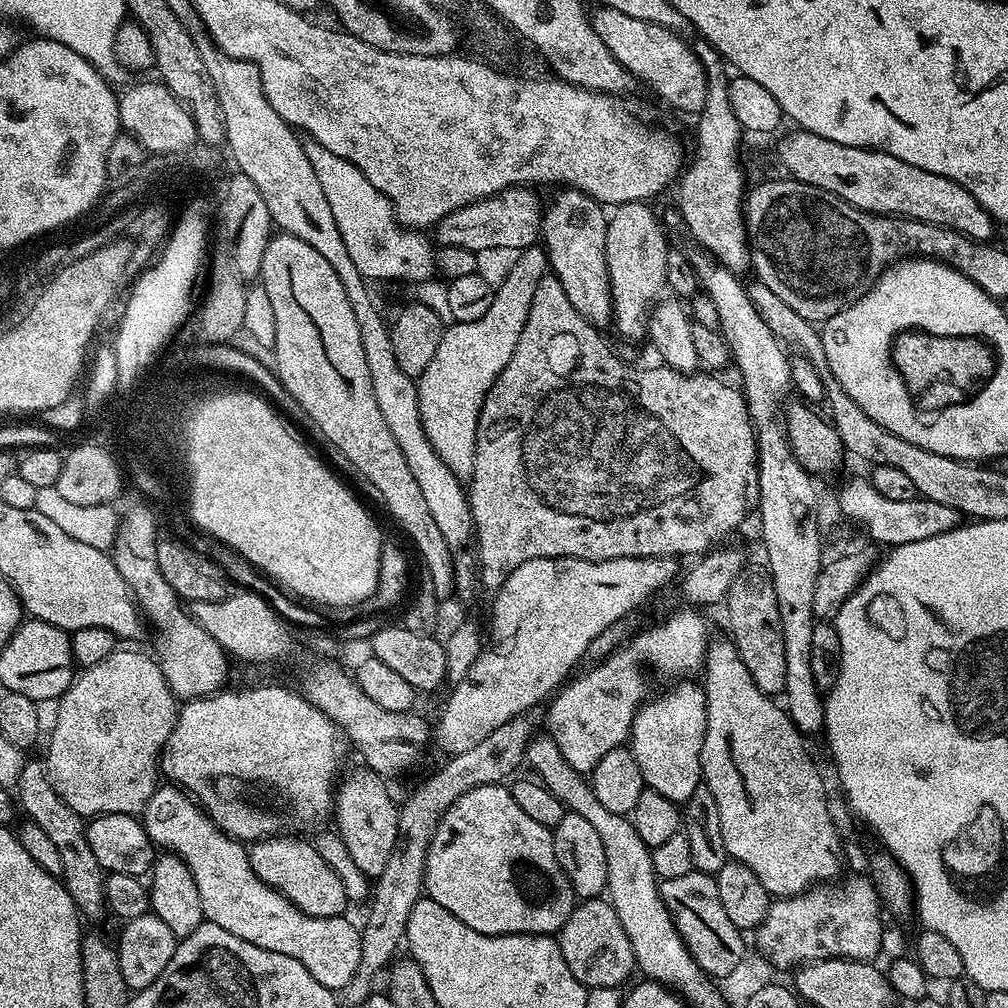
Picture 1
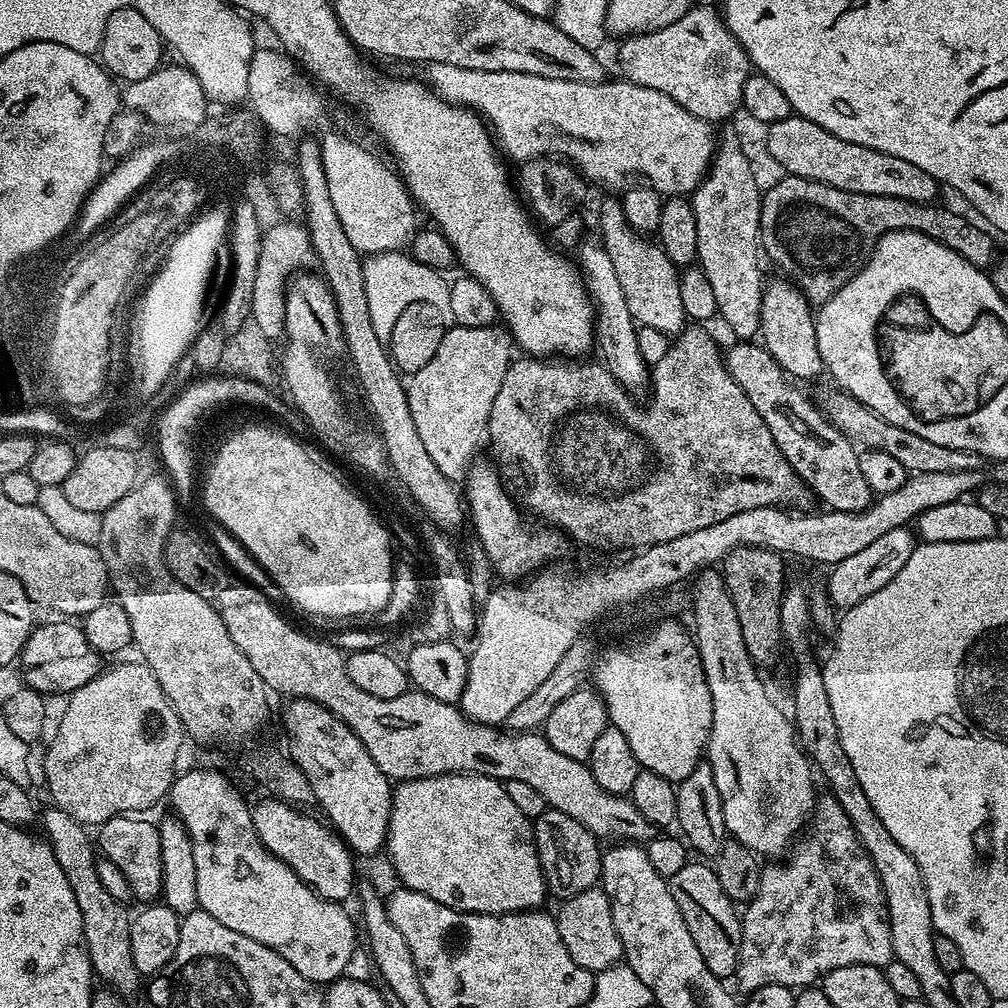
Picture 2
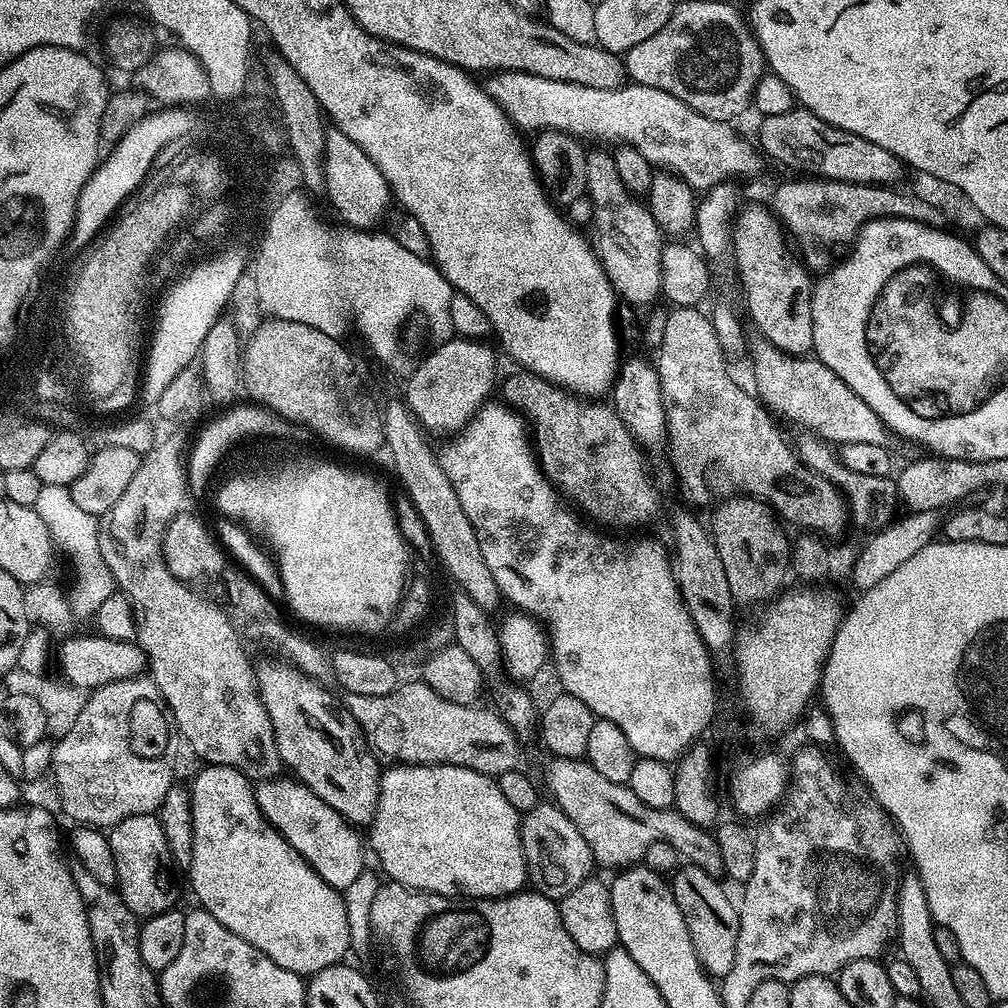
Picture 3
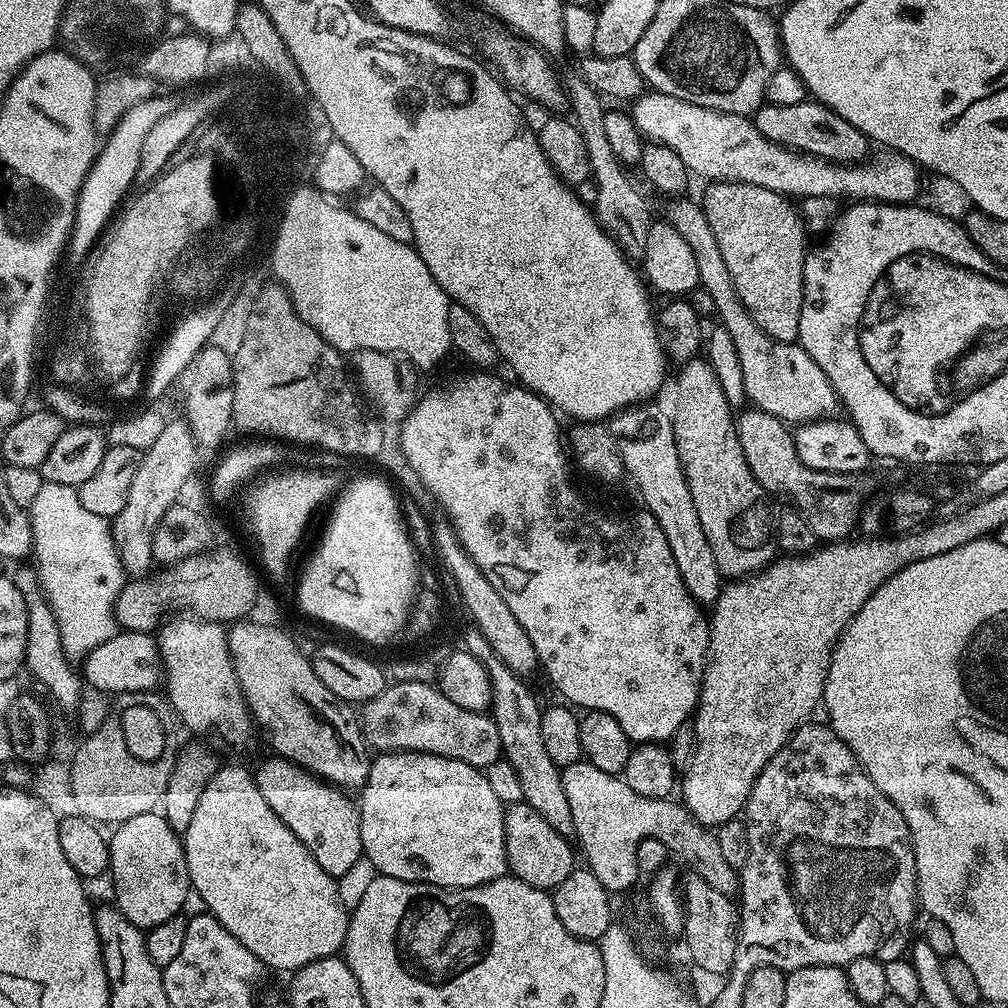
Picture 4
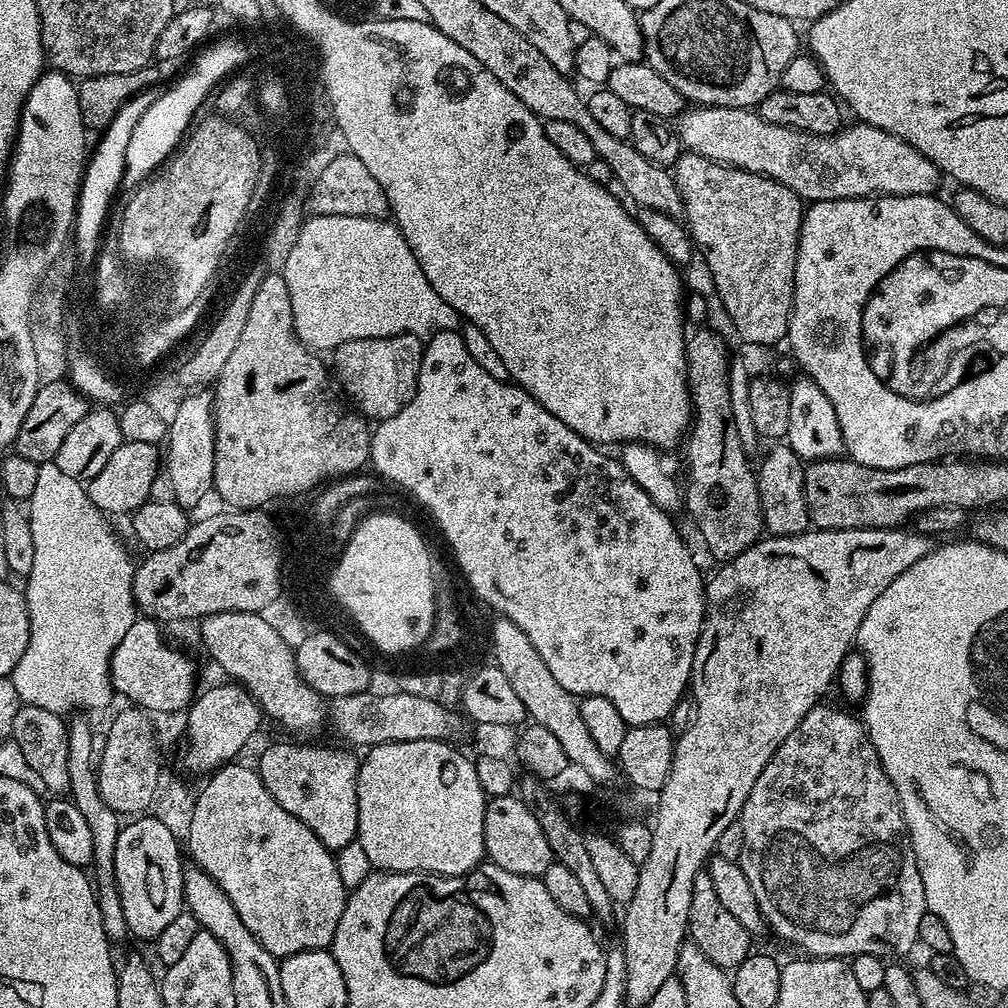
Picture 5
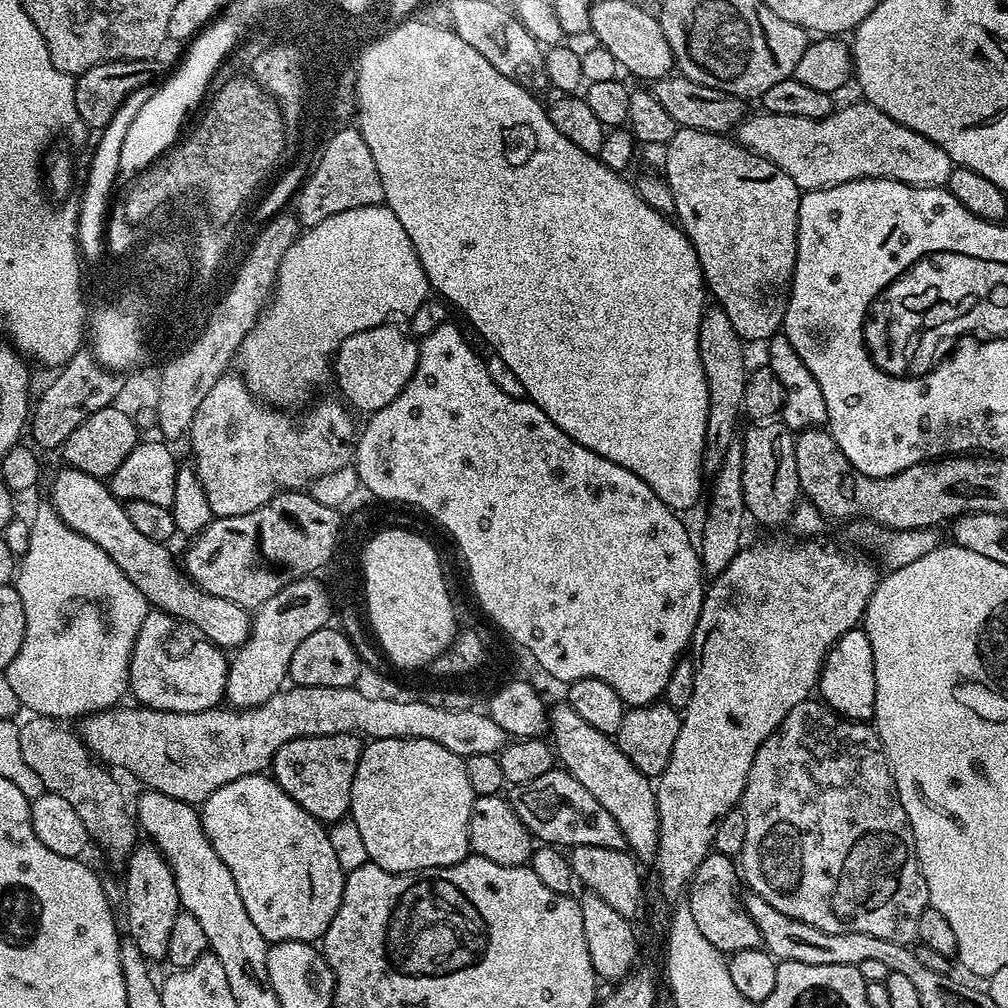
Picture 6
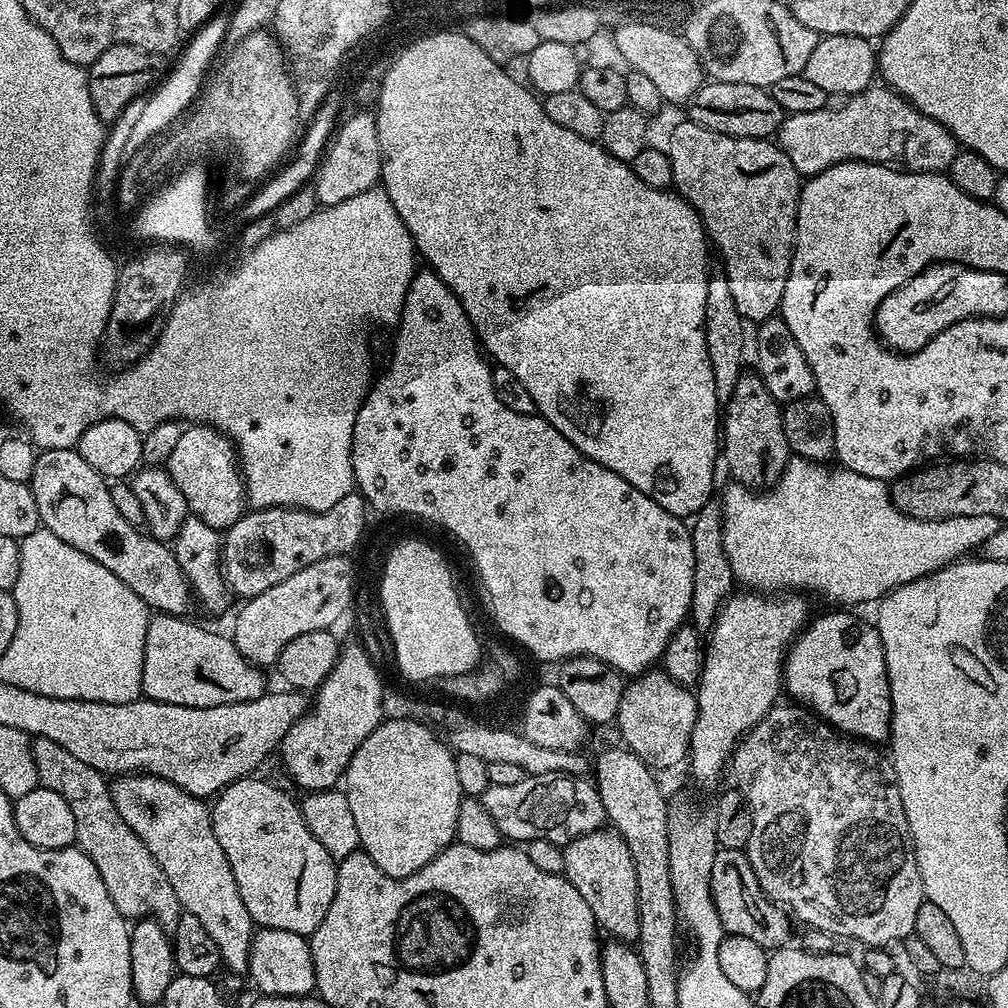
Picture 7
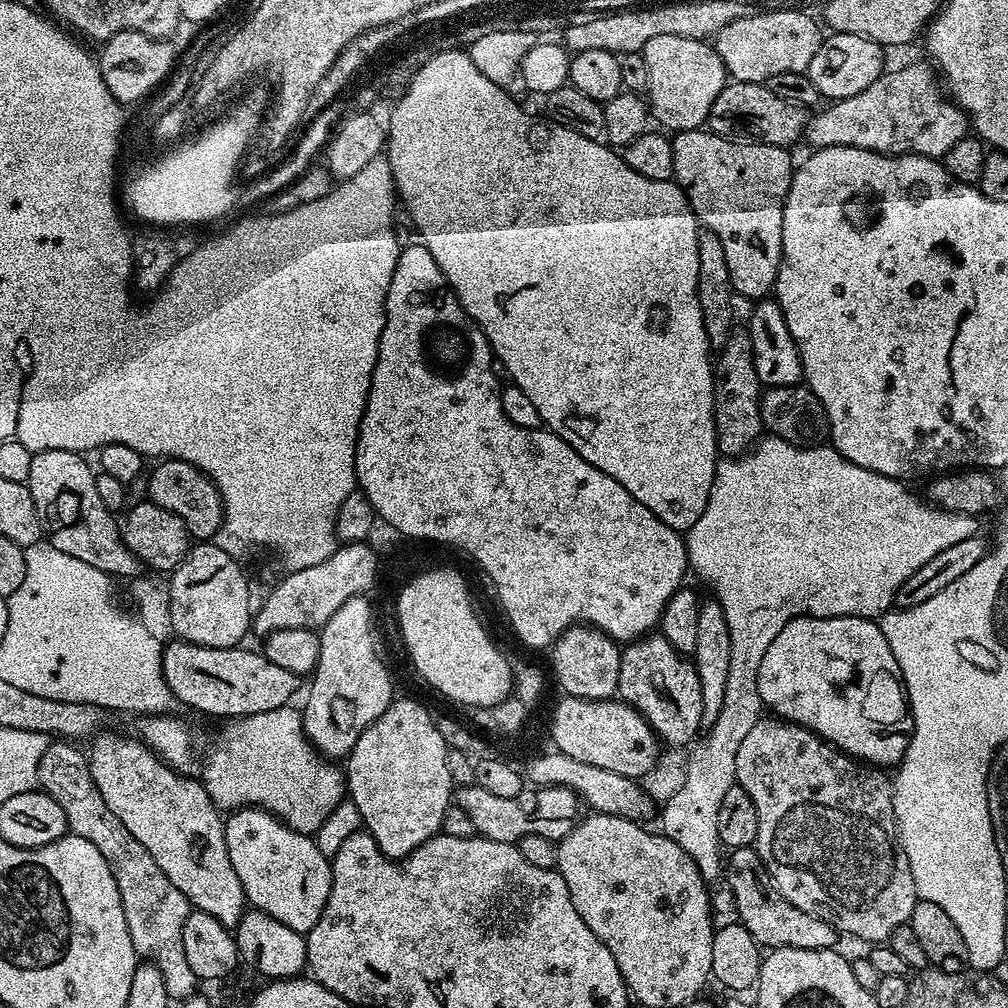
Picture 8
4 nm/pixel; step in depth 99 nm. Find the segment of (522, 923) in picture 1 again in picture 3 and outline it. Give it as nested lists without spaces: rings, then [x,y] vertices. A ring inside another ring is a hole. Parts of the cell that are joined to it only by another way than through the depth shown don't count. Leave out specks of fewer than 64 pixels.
[[[393,763],[388,767],[392,768],[385,767],[380,774],[380,793],[370,825],[370,852],[376,855],[379,871],[388,875],[391,883],[415,888],[417,892],[469,900],[512,896],[525,887],[527,865],[520,845],[522,816],[506,802],[493,777],[449,764]]]

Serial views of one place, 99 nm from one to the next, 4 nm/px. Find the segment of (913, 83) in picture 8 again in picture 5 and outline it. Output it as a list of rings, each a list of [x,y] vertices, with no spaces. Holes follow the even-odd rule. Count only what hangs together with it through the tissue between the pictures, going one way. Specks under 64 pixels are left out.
[[[692,106],[680,113],[674,129],[687,151],[697,152],[699,156],[716,160],[720,164],[729,164],[731,168],[768,176],[782,186],[794,190],[794,194],[798,194],[805,202],[863,196],[931,196],[937,191],[935,188],[939,186],[940,180],[942,181],[940,168],[934,166],[934,162],[930,162],[926,154],[914,150],[914,146],[910,146],[902,138],[863,122],[852,122],[849,128],[848,125],[841,127],[832,136],[819,136],[786,126],[774,126],[774,122],[766,122],[760,117],[759,111],[751,108]]]

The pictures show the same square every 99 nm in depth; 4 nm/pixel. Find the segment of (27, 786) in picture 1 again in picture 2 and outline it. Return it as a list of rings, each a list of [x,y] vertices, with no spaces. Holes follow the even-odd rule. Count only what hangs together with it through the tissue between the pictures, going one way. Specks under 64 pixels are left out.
[[[48,806],[45,812],[43,809],[42,820],[43,816],[43,835],[54,850],[54,858],[58,858],[58,866],[62,866],[62,874],[66,874],[66,882],[70,882],[70,890],[74,890],[74,898],[78,901],[78,911],[82,913],[84,945],[92,963],[92,971],[99,979],[101,976],[104,979],[101,981],[112,991],[129,994],[142,984],[142,977],[136,971],[134,958],[130,954],[130,912],[127,912],[128,908],[123,903],[110,896],[98,878],[98,856],[89,829],[55,806]]]

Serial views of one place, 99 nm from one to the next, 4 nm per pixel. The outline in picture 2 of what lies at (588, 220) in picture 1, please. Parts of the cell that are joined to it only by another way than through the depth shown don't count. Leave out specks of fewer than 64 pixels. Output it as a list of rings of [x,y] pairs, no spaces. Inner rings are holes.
[[[599,242],[581,243],[578,248],[580,260],[578,267],[588,294],[594,305],[594,344],[600,348],[599,359],[606,371],[620,383],[620,386],[632,394],[638,393],[640,387],[650,380],[650,364],[644,361],[644,352],[640,349],[640,340],[636,337],[638,325],[632,319],[630,306],[626,306],[626,294],[622,294],[622,285],[618,282],[618,274],[614,274],[614,262],[610,262],[610,254],[606,254],[604,245]]]

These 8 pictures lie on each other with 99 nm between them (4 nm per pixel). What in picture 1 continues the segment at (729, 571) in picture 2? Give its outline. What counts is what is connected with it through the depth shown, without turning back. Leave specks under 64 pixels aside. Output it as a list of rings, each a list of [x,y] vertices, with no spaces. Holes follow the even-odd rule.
[[[745,566],[730,582],[726,597],[728,604],[728,628],[733,646],[738,650],[750,678],[768,696],[779,697],[786,682],[786,642],[782,642],[782,617],[778,614],[778,598],[774,594],[772,577],[767,571],[760,572]]]

